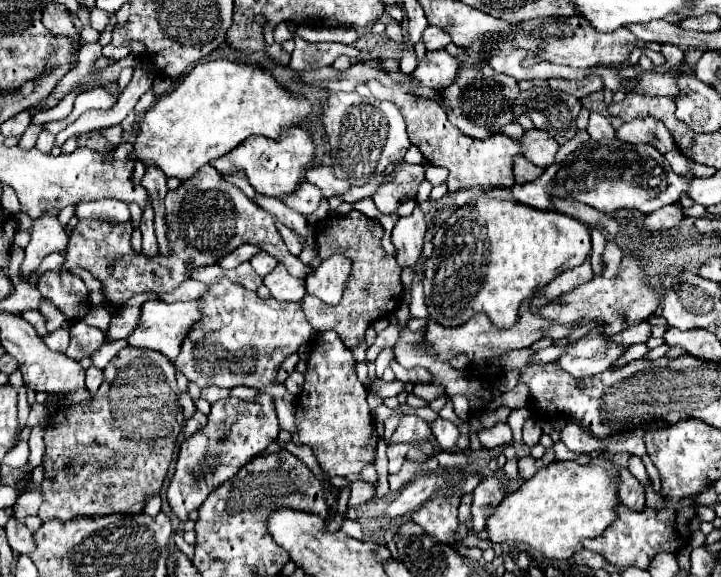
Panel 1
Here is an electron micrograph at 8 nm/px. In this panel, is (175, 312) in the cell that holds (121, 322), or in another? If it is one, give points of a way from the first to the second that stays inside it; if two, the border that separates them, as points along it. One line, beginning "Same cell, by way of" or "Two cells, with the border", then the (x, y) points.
Two cells, with the border (126, 339), (136, 328), (142, 305), (147, 300), (152, 300), (156, 297)

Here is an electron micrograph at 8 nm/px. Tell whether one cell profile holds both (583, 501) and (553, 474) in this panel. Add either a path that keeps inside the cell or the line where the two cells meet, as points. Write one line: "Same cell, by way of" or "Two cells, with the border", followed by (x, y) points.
Same cell, by way of (556, 499)

